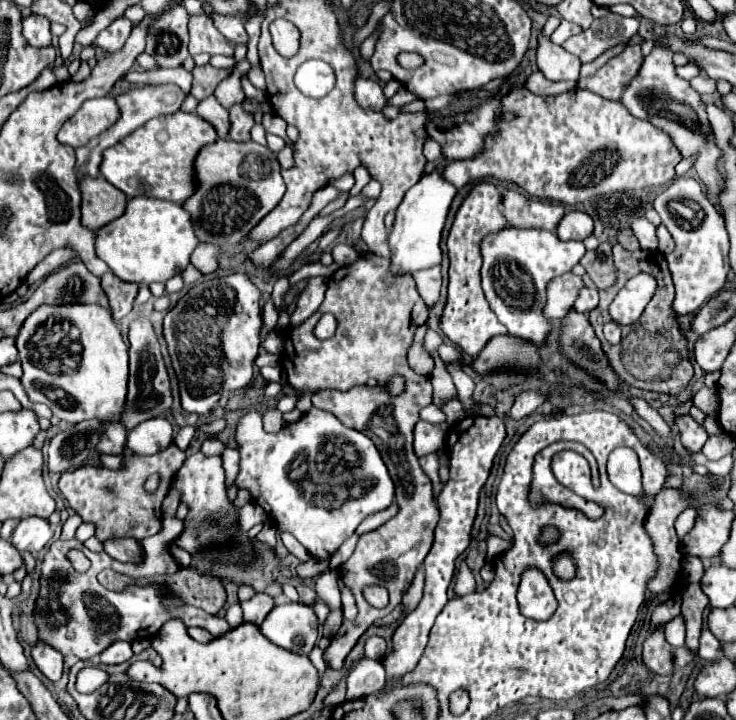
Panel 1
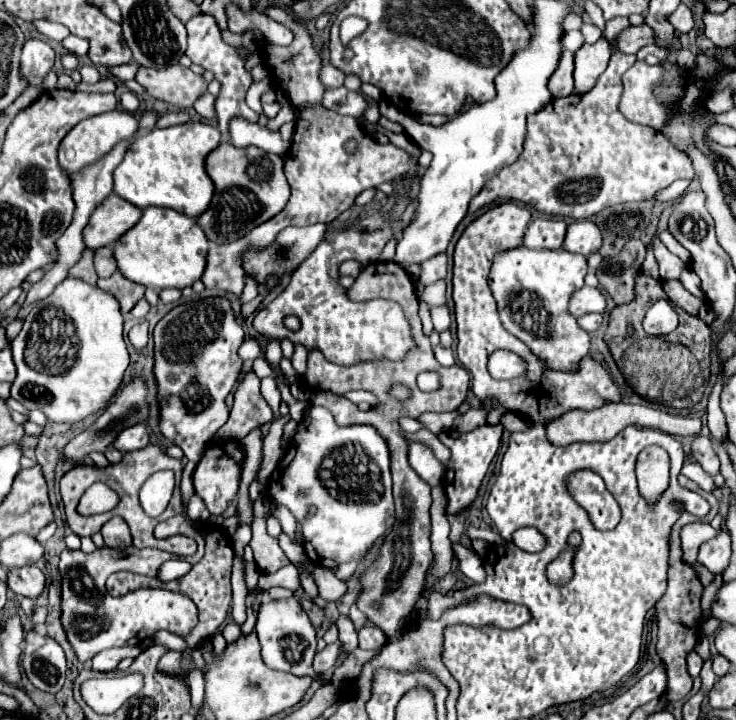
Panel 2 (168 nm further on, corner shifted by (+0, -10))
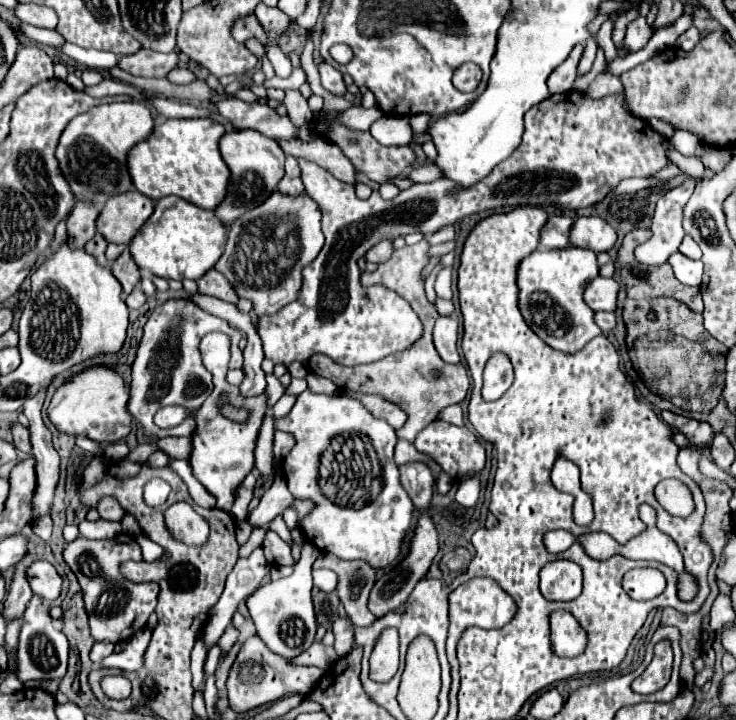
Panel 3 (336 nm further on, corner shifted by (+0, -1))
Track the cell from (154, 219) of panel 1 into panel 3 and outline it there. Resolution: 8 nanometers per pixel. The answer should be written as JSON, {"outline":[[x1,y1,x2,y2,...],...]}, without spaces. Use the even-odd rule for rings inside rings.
{"outline":[[163,197,157,201,153,215,145,221,137,237,129,243,129,251,141,269,149,269,163,279,199,279,213,269,223,253,227,229,213,211,187,203,181,197]]}

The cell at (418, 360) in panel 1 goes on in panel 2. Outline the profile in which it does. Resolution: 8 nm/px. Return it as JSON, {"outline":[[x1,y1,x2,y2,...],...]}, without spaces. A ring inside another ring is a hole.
{"outline":[[439,280,439,282,431,284,431,286,427,286,427,288,423,290,423,300,427,302,429,308,433,308,433,306,443,306,443,304,445,304,445,282]]}

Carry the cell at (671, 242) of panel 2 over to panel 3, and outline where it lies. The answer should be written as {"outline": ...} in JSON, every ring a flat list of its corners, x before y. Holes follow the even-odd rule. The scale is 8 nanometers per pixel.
{"outline":[[689,235,683,239,683,243,681,243,679,251,681,251,681,253,685,253,687,257,691,257,691,259,699,259,699,257,701,257,701,249,699,249,699,245,697,245]]}

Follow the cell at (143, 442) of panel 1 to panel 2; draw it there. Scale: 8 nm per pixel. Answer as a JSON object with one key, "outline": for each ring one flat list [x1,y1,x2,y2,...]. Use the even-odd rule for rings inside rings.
{"outline":[[137,424,137,426,131,426,127,430,123,430,115,444,113,444,117,450,121,452,131,452,131,450,141,450,145,446,149,446,149,430,145,424]]}

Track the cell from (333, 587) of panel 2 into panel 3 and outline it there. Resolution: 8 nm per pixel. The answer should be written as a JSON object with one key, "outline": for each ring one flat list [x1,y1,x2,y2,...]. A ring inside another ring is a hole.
{"outline":[[317,569,317,571,313,571,313,583,321,591,335,591,337,575,333,571,327,571,327,569]]}

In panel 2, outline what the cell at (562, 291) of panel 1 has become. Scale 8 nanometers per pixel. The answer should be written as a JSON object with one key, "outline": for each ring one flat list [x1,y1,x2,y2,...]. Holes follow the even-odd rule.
{"outline":[[583,286,581,290,573,292,569,300,569,314,579,318,589,312,603,312,605,310,605,296,599,288]]}

